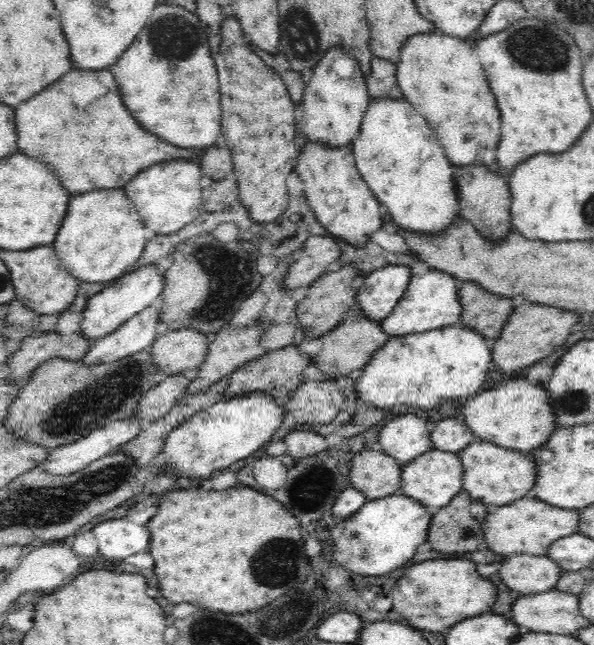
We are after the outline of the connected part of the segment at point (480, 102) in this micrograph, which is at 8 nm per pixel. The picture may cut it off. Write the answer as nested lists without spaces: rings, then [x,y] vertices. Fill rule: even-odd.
[[[438,32],[409,36],[403,44],[396,63],[397,83],[406,100],[412,102],[432,126],[434,134],[444,146],[446,156],[454,164],[484,164],[496,172],[496,146],[500,140],[500,112],[496,98],[486,82],[486,74],[474,46]],[[422,94],[422,96],[420,96]],[[472,130],[472,142],[468,140]]]

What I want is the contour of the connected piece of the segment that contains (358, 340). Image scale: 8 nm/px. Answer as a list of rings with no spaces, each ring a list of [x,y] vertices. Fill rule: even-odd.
[[[357,305],[348,310],[342,323],[334,330],[326,333],[320,339],[323,342],[320,354],[313,358],[312,364],[317,366],[324,376],[335,378],[350,374],[353,370],[364,367],[381,346],[391,338],[380,322],[375,322],[364,315]]]

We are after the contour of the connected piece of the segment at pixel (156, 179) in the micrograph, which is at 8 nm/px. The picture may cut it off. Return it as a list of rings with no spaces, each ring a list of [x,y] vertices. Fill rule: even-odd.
[[[176,158],[168,162],[158,162],[140,172],[128,182],[128,186],[124,186],[124,190],[140,212],[144,224],[154,230],[152,235],[170,236],[196,220],[203,199],[203,188],[200,187],[200,178],[203,175],[197,161]]]

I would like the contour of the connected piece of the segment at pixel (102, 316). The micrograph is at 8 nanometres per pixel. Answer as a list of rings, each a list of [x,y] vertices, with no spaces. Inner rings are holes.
[[[146,264],[142,268],[126,274],[124,278],[120,278],[112,286],[104,288],[87,302],[83,316],[80,321],[80,332],[84,338],[96,340],[102,338],[106,334],[112,334],[116,328],[120,328],[124,322],[139,314],[147,306],[156,304],[164,291],[165,274],[160,270],[156,270],[153,264]]]

